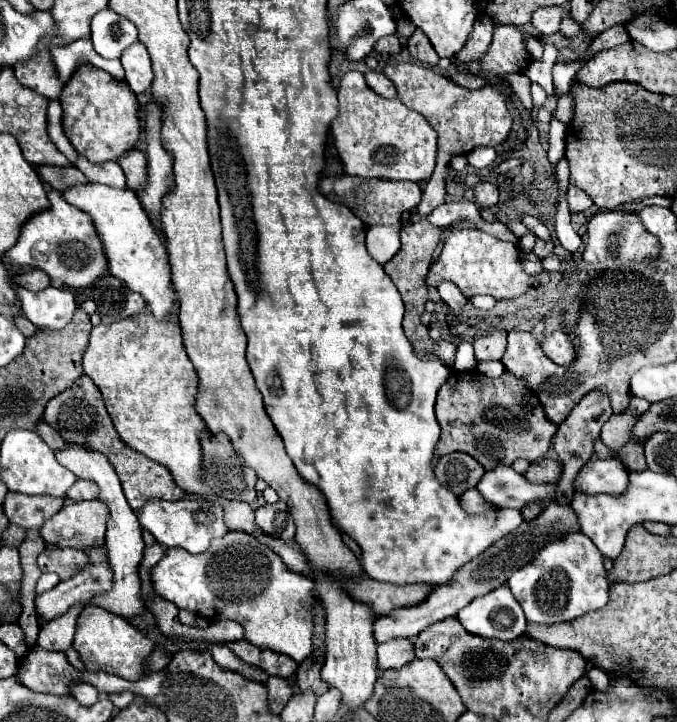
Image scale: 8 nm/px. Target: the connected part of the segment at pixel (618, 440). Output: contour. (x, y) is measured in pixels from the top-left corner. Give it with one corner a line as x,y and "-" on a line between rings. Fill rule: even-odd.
623,411
619,415
613,415
601,429
601,441
613,451
619,451
629,441
629,431
633,429
635,419
637,413
633,411

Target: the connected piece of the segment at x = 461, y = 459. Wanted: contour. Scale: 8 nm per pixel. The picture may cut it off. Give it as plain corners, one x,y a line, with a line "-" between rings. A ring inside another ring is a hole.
449,453
437,461
435,475
439,483
449,487
455,495
463,495
479,483
485,469
467,453

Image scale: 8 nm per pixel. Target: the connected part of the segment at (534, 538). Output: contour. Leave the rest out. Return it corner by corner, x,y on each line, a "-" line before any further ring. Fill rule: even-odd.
557,501
549,503
541,511
539,517
535,517
531,521
523,521
521,527
517,527
517,531
511,531
507,537
493,543
477,559
473,559
465,567
461,567
451,583
435,587
433,593
421,605
409,607
409,609
397,609
393,615
387,615
387,617
377,617
373,623
375,641
385,643
385,641
399,639
399,637
411,639
411,637
419,635
423,629
427,629
429,625
433,625
441,619
447,619
447,617
455,617
457,611
463,609
465,605
469,605
475,597
481,597
481,595
485,595
497,587
501,587
503,583
507,583
509,575
513,571
521,569
525,563
529,563
549,541
563,539
569,533
577,533
577,531
579,531
579,521
577,521
577,513
573,511
573,507
561,505
-
545,537
555,537
555,539
545,539

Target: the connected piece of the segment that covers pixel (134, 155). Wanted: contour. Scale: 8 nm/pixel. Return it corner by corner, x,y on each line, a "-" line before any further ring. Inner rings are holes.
133,147
131,151
123,153
117,161
119,161
121,169
125,171
127,187
137,191
137,187
141,187
145,183
145,155

